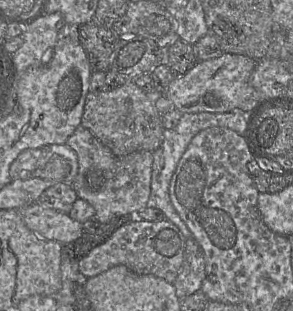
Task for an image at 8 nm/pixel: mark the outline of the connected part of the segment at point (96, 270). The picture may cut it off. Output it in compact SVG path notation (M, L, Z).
M136 218L83 257L78 262L79 272L84 278L91 278L114 266L124 265L137 274L154 275L172 284L184 262L186 240L180 229L168 219L152 222Z

